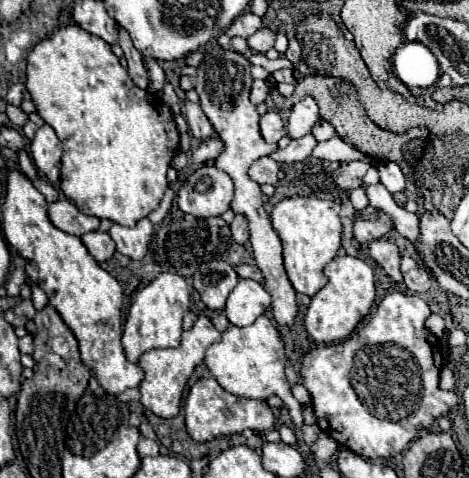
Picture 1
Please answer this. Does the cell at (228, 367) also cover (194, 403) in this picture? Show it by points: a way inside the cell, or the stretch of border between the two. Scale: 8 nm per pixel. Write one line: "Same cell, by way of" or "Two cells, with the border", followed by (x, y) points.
Two cells, with the border (209, 375), (215, 377), (215, 380), (227, 392), (235, 394), (235, 396), (267, 401)

